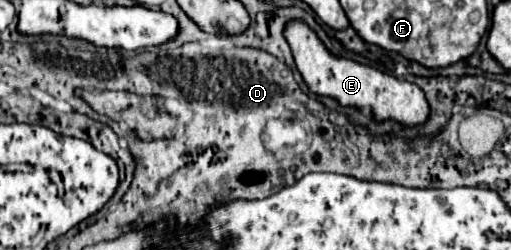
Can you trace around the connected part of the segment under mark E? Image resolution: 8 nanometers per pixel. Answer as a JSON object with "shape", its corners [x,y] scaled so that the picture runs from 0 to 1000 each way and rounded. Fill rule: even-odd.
{"shape":[[[569,84],[558,116],[558,148],[562,148],[562,172],[569,180],[577,260],[581,260],[581,276],[585,276],[585,292],[589,292],[589,308],[601,332],[609,372],[648,388],[667,428],[706,436],[706,428],[722,420],[726,452],[738,484],[773,476],[785,500],[836,492],[843,436],[840,436],[840,412],[832,396],[832,372],[816,340],[808,340],[793,316],[773,316],[773,308],[746,292],[722,260],[706,260],[699,244],[648,220],[636,196],[636,180],[624,164],[624,148],[593,84]]]}

